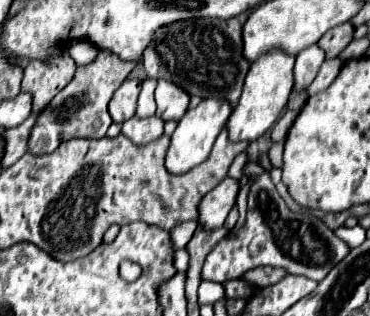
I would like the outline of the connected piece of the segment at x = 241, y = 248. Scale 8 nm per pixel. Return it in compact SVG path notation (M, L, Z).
M249 161L243 167L243 173L257 177L249 191L249 207L255 207L255 219L245 219L243 227L239 227L233 235L227 235L213 247L213 251L205 259L201 279L225 283L229 279L241 279L249 269L269 265L287 269L289 275L299 275L321 283L327 273L347 257L351 247L343 243L319 217L289 211L271 177L259 167L259 163Z

